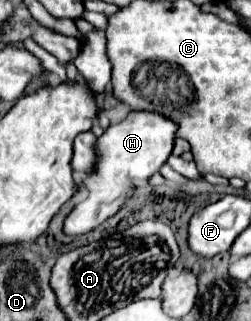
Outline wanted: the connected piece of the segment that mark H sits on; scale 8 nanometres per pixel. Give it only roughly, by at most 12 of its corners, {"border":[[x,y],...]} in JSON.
{"border":[[130,111],[96,143],[88,197],[64,233],[84,235],[132,195],[174,147],[176,123]]}

